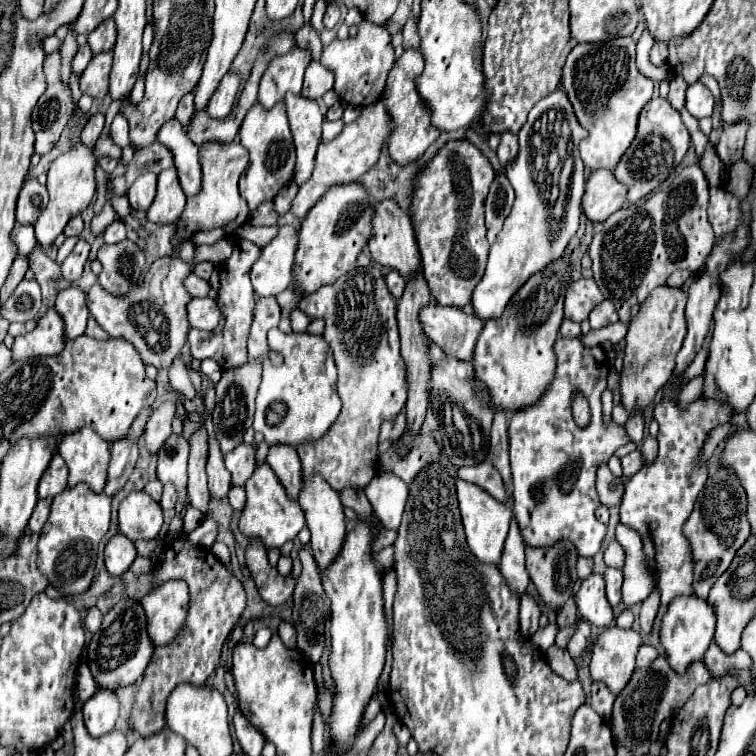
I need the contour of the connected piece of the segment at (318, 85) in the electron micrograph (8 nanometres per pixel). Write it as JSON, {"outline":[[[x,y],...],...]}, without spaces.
{"outline":[[[312,61],[306,69],[304,75],[304,87],[302,87],[302,95],[308,99],[322,99],[322,95],[326,91],[330,91],[334,85],[334,75],[332,71],[328,71],[324,65],[320,65],[318,61]]]}

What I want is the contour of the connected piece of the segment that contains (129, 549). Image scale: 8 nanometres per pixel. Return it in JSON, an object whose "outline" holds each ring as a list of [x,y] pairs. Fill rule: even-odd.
{"outline":[[[116,533],[104,549],[104,559],[106,559],[106,569],[110,571],[110,575],[120,577],[122,573],[126,573],[132,565],[132,561],[136,559],[136,547],[134,543],[126,537]]]}

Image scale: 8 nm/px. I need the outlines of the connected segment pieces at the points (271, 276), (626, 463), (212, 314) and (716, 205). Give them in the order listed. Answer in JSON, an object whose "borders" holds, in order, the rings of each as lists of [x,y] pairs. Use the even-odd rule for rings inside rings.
{"borders":[[[[288,225],[280,227],[276,239],[272,239],[266,247],[262,247],[260,257],[252,265],[250,277],[256,295],[268,297],[278,295],[292,285],[292,265],[294,253],[298,247],[296,231]]],[[[640,447],[634,449],[632,453],[622,457],[622,469],[624,469],[624,477],[632,477],[636,471],[640,471],[644,467],[644,457]]],[[[196,297],[188,303],[188,321],[196,329],[214,331],[220,325],[220,309],[218,303],[210,297]]],[[[724,187],[710,189],[708,219],[718,237],[734,231],[740,225],[740,207],[738,205],[740,205],[740,199],[734,197],[732,193],[728,193]]]]}

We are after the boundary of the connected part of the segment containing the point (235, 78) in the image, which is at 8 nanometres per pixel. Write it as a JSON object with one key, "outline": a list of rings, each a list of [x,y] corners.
{"outline":[[[226,73],[224,79],[220,81],[220,85],[218,85],[214,97],[208,103],[208,109],[206,109],[208,115],[210,117],[218,117],[218,119],[226,117],[232,111],[240,89],[242,89],[240,75],[238,73]]]}

